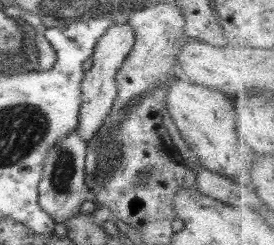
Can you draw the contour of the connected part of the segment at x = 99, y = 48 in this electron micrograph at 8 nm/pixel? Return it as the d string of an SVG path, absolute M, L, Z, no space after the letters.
M123 21L114 23L112 27L101 37L101 41L96 45L91 59L93 65L91 69L85 71L84 79L81 83L82 105L80 106L80 117L76 133L86 142L92 139L96 129L100 127L102 121L110 113L110 109L117 96L117 83L115 75L119 67L126 61L127 56L132 52L135 45L134 27Z

